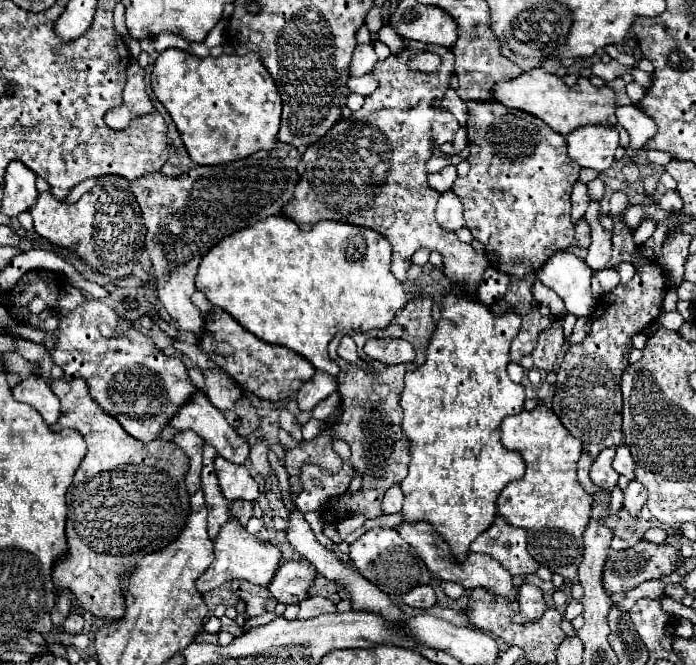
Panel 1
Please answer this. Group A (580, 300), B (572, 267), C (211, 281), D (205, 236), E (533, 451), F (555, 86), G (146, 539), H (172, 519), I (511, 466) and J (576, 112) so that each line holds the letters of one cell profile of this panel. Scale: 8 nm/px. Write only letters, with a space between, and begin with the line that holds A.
A B
C
D
E
F J
G H
I

